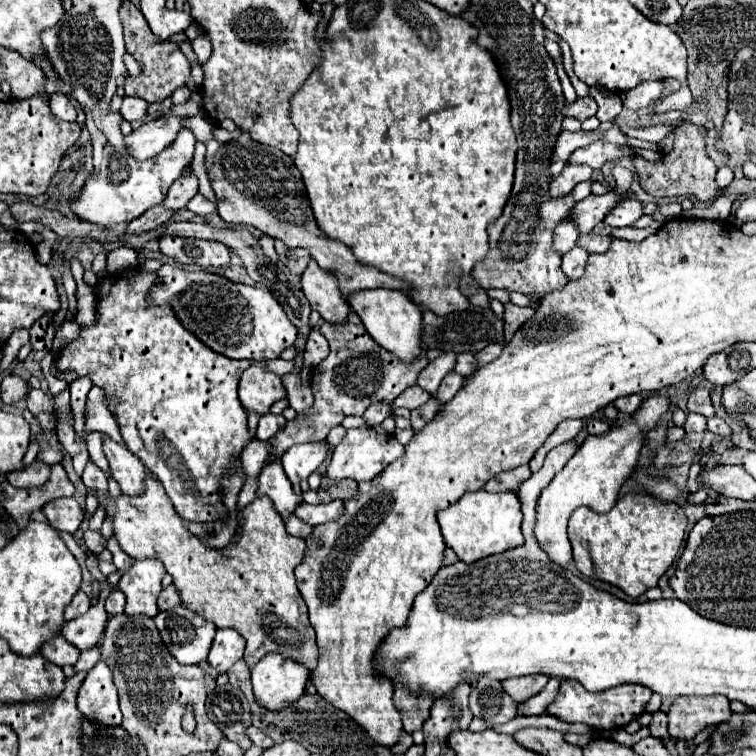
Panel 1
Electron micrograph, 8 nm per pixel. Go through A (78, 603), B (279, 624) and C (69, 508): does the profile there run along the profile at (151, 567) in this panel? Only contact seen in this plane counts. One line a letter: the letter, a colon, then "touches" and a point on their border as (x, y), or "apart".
A: apart
B: touches (155, 558)
C: apart

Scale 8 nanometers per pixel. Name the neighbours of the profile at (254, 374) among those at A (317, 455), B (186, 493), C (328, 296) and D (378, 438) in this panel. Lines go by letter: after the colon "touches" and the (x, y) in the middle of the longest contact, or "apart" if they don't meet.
A: apart
B: touches (237, 390)
C: apart
D: apart

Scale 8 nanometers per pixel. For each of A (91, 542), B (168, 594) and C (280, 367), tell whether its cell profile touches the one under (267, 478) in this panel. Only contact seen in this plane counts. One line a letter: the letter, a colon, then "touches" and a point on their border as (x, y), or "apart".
A: apart
B: apart
C: apart

